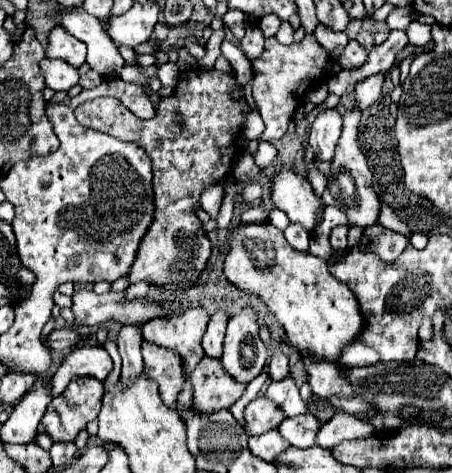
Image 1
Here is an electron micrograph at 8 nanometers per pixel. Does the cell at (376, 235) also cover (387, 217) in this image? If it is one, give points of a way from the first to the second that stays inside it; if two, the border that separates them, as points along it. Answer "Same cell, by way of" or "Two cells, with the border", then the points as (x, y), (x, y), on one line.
Two cells, with the border (377, 224), (383, 225), (388, 229), (392, 229), (392, 231), (397, 231), (409, 236)

